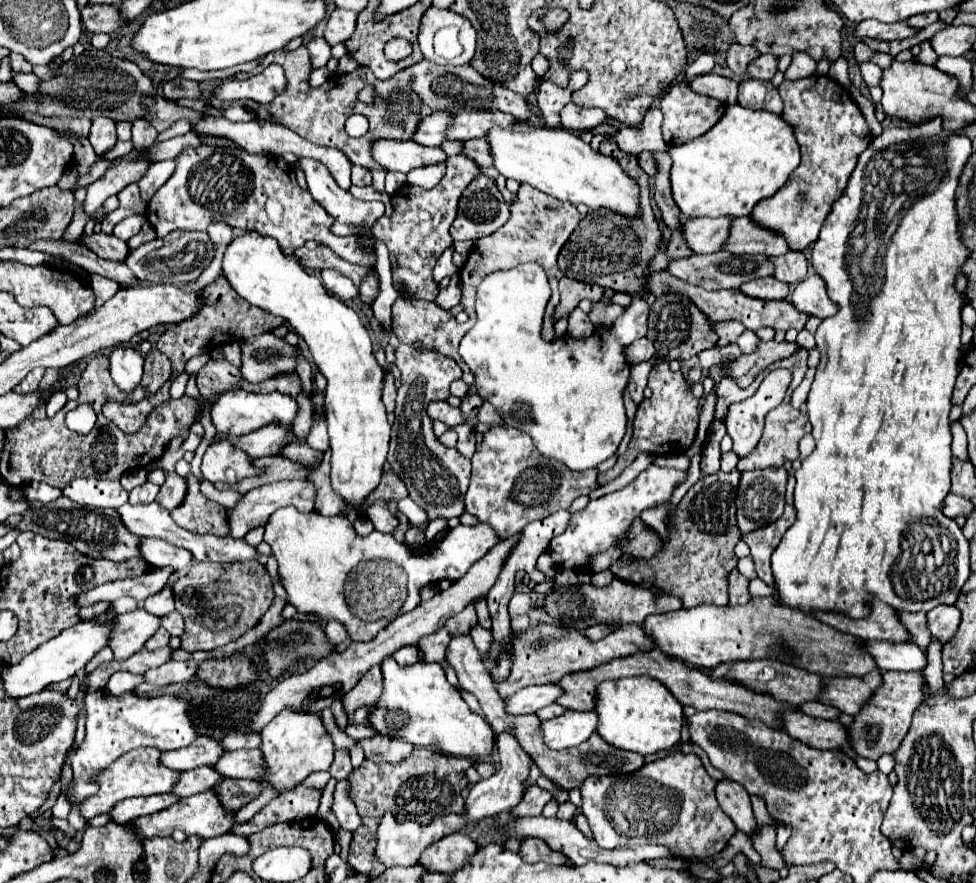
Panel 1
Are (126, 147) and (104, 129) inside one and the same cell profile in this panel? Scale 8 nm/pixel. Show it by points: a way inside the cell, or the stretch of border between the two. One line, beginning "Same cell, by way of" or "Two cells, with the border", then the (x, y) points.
Two cells, with the border (100, 155), (106, 154), (108, 151), (110, 151), (110, 149), (113, 149), (114, 145), (116, 145), (117, 143), (117, 140)

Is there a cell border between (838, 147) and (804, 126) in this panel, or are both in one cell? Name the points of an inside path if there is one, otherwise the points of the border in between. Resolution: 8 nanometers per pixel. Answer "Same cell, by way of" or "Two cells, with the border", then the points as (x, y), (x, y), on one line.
Same cell, by way of (838, 148), (823, 152), (818, 134)

